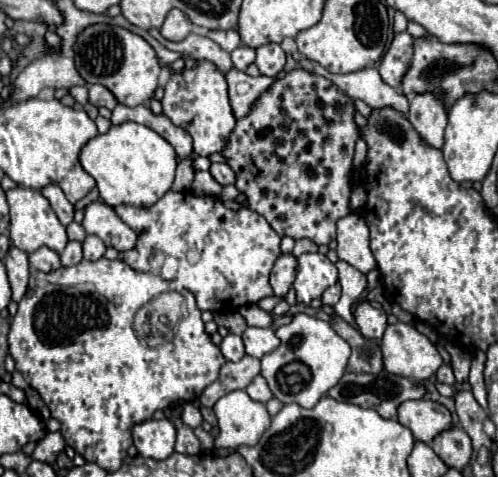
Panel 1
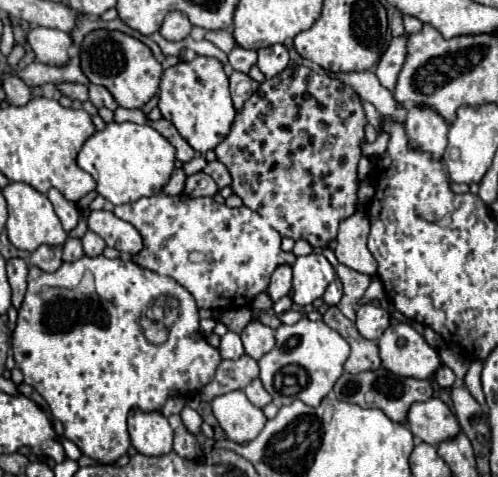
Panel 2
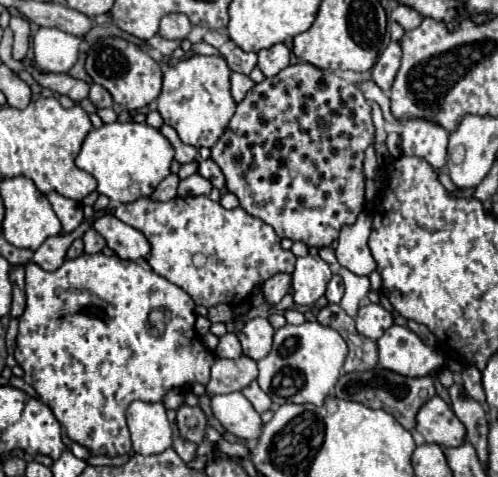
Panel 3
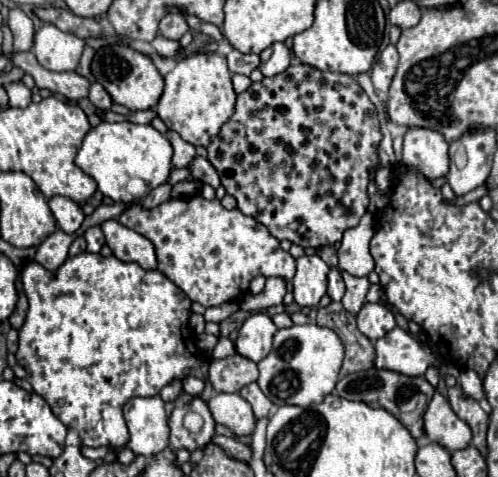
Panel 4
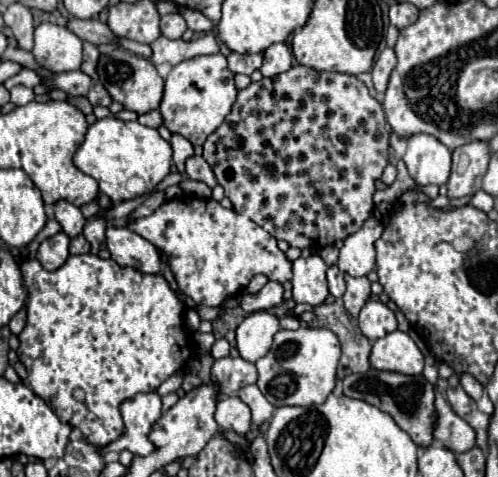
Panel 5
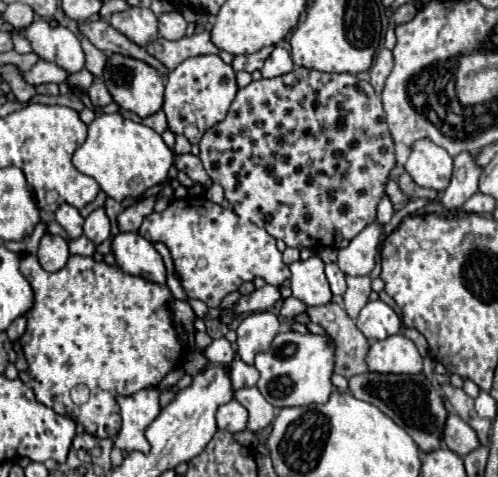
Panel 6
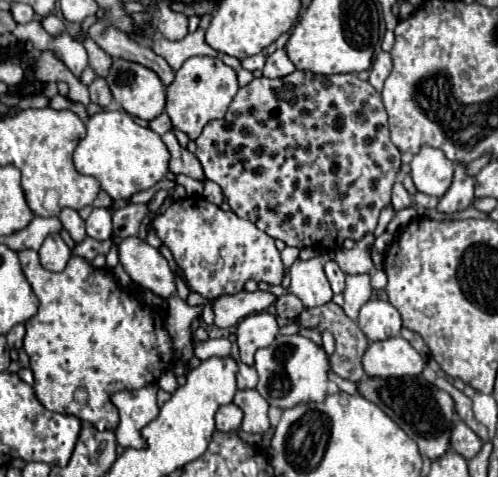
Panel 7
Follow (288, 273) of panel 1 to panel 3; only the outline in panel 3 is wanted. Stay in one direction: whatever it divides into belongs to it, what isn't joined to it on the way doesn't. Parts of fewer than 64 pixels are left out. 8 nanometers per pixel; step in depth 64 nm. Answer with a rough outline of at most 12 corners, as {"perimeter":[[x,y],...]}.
{"perimeter":[[276,274],[264,282],[268,304],[278,304],[290,288],[288,274]]}

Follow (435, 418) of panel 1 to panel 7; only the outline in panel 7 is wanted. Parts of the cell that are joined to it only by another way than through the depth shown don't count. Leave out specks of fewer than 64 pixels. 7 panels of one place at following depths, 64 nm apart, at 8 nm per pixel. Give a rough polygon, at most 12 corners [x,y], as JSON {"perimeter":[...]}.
{"perimeter":[[464,422],[454,424],[452,450],[472,460],[482,440]]}

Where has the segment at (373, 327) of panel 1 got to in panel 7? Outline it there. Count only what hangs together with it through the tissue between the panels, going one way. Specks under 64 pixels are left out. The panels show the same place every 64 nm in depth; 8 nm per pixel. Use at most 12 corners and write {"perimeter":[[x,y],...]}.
{"perimeter":[[368,300],[358,326],[370,342],[400,334],[402,318],[390,302]]}

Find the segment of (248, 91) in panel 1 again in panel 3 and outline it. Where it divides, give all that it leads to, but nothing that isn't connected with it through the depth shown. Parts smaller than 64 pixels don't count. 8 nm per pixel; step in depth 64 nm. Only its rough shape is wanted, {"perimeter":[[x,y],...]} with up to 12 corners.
{"perimeter":[[232,74],[232,96],[240,102],[254,82],[246,74]]}

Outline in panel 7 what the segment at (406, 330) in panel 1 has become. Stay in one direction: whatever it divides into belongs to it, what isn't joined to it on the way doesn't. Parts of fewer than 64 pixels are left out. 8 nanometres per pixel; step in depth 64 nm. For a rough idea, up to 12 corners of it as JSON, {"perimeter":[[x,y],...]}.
{"perimeter":[[402,336],[372,342],[368,376],[418,376],[424,358]]}

